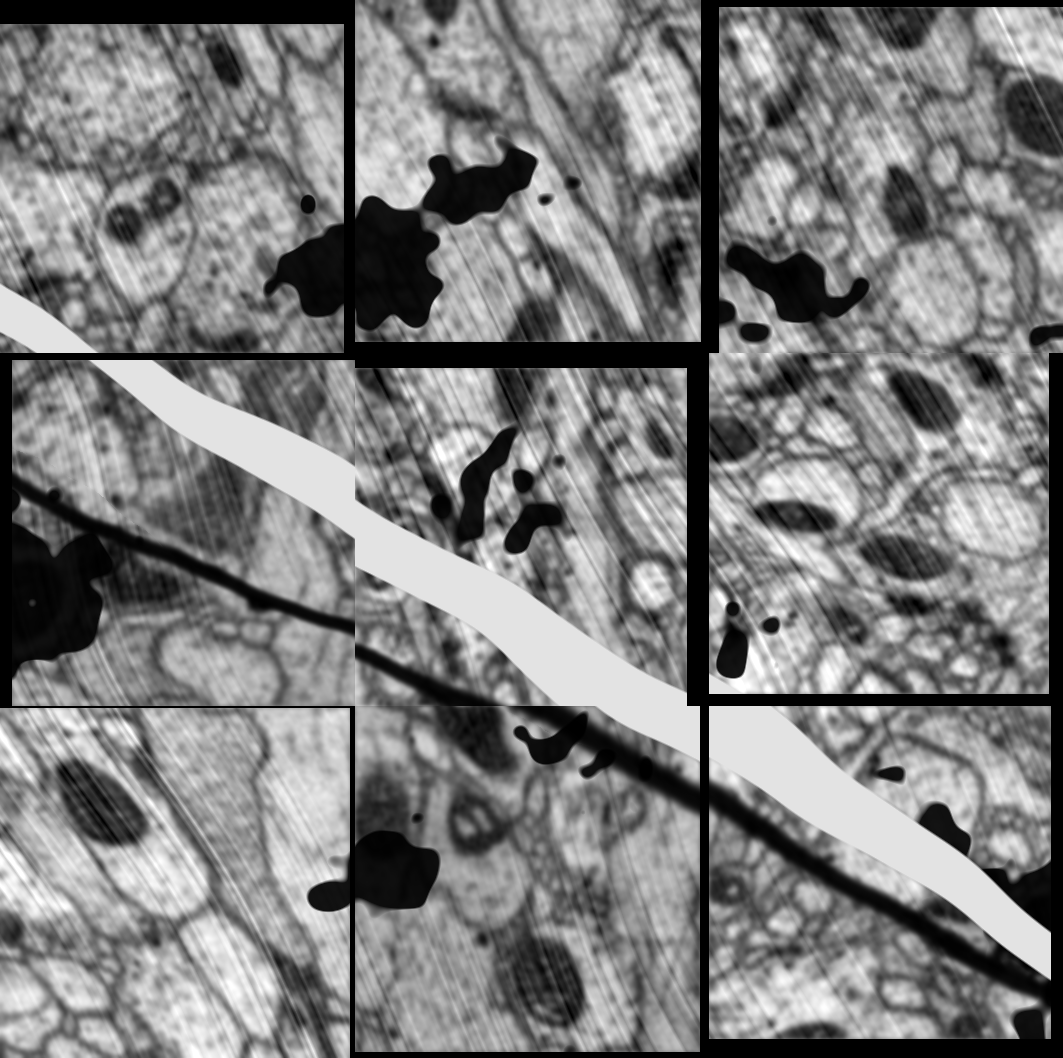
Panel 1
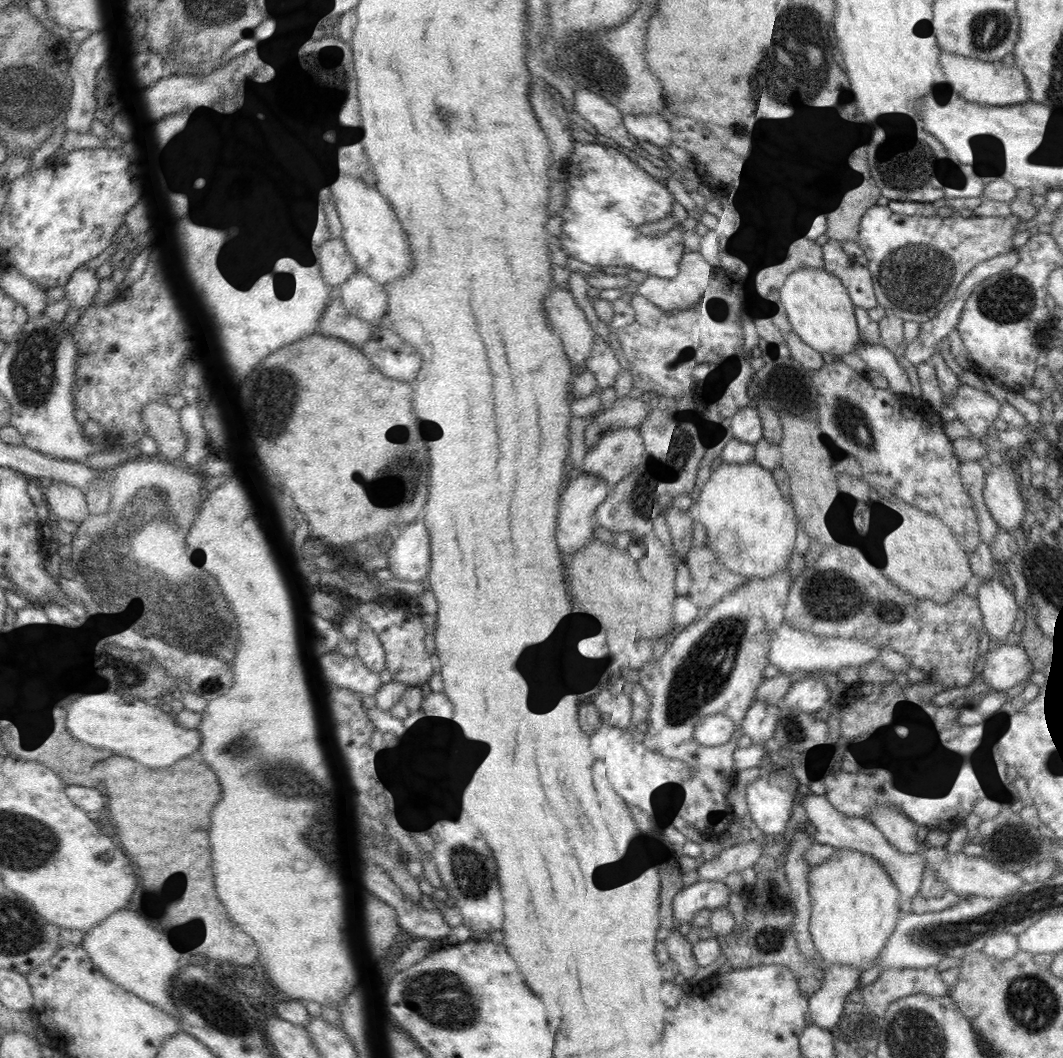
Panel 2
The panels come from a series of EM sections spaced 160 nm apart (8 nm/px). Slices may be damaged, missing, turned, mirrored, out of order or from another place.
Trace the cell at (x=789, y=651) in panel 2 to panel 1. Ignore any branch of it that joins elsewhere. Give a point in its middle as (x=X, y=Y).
(x=650, y=433)

